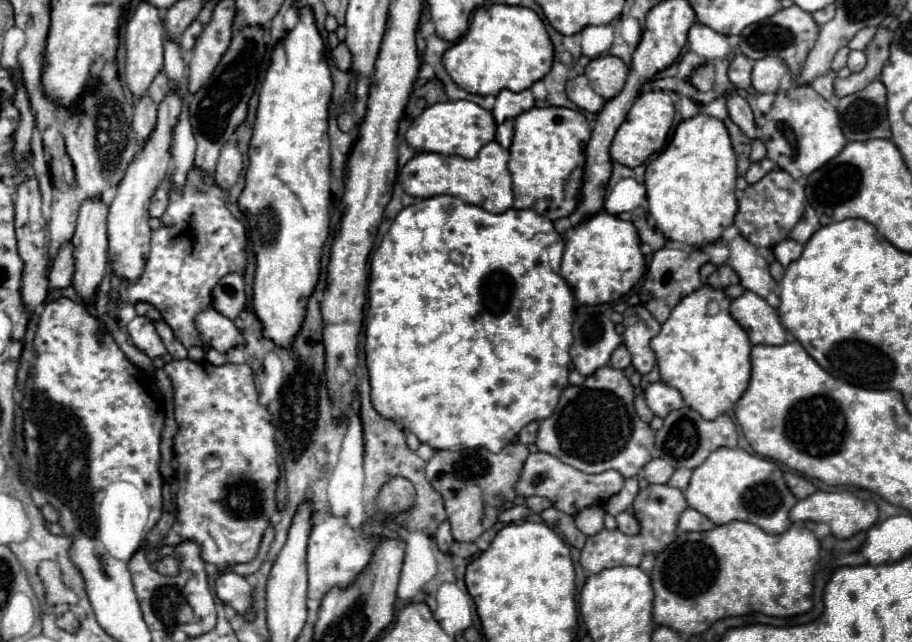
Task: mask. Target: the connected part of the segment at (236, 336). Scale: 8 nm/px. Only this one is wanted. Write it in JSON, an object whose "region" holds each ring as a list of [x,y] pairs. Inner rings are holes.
{"region":[[[206,307],[204,311],[200,311],[194,319],[194,325],[204,345],[214,347],[220,353],[226,353],[228,349],[244,343],[242,333],[236,329],[236,325],[214,307]]]}

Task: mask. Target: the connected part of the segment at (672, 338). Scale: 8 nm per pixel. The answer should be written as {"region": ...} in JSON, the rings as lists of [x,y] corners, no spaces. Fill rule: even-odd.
{"region":[[[704,285],[702,289],[690,293],[686,299],[682,299],[682,303],[678,303],[678,307],[674,307],[668,321],[662,325],[660,333],[650,341],[650,347],[658,359],[660,381],[678,389],[682,393],[684,403],[690,409],[698,411],[708,421],[728,413],[738,403],[738,399],[742,397],[742,393],[746,391],[746,387],[750,383],[752,343],[750,343],[746,331],[732,319],[728,305],[730,305],[730,299],[724,295],[724,291],[714,291],[712,287]],[[712,303],[718,309],[716,313],[712,313],[712,309],[710,309]]]}

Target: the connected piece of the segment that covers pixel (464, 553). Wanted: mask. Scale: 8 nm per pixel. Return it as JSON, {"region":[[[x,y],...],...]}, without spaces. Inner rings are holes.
{"region":[[[454,541],[454,543],[450,545],[450,551],[448,551],[448,553],[468,559],[468,557],[472,557],[476,551],[478,551],[476,543],[460,543],[460,541]]]}

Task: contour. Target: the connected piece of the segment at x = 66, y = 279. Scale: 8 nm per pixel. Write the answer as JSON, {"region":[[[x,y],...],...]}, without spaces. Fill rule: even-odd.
{"region":[[[64,245],[64,247],[60,249],[60,255],[58,255],[58,257],[54,259],[54,263],[52,263],[52,271],[50,271],[50,287],[52,287],[52,291],[70,287],[72,273],[74,273],[72,245]]]}

